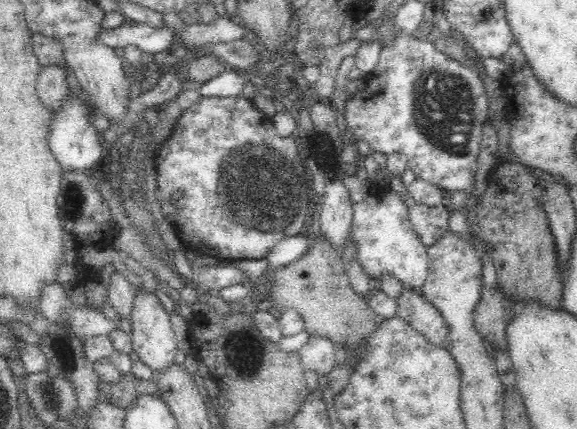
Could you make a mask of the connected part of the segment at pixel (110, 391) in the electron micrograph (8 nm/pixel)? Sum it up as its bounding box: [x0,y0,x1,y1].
[100,373,162,408]

